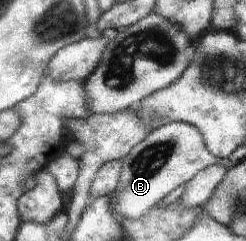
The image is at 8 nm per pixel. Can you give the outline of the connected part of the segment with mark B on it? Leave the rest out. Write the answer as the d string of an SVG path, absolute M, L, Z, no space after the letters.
M177 121L153 129L139 144L134 145L123 160L116 190L108 196L113 216L120 216L119 224L125 219L143 216L169 192L215 162L205 146L201 131L194 124Z

